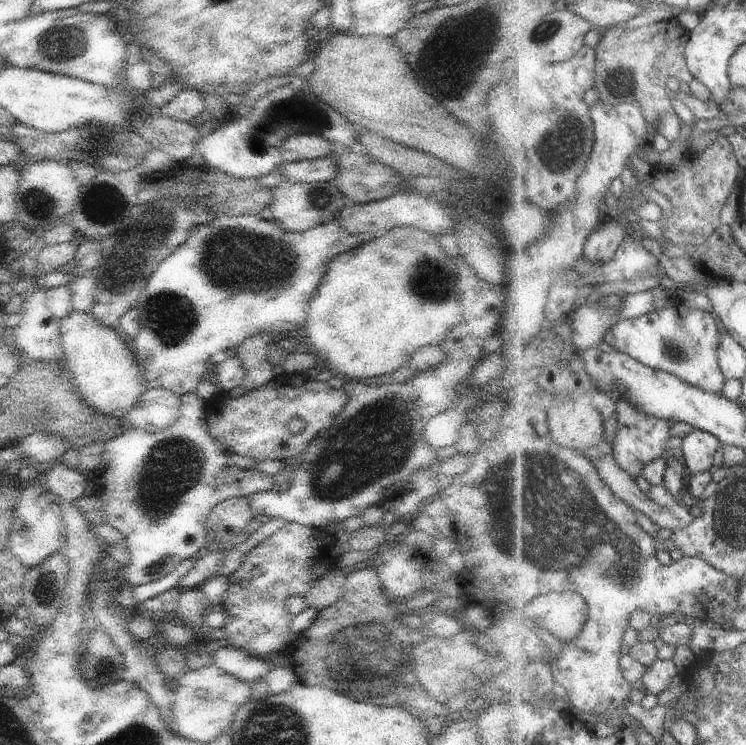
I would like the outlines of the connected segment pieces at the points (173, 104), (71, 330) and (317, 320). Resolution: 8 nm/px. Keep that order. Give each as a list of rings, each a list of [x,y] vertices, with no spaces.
[[[194,88],[182,89],[178,95],[166,103],[162,112],[172,120],[192,123],[192,120],[204,111],[204,95]]]
[[[73,310],[61,319],[61,343],[68,368],[84,400],[102,415],[126,417],[149,388],[142,376],[131,343],[119,331],[98,322],[92,313]]]
[[[396,226],[332,260],[302,330],[323,357],[322,362],[335,374],[364,382],[380,380],[381,375],[410,366],[412,356],[421,347],[444,343],[450,332],[462,323],[458,257],[448,257],[436,238],[414,226]]]

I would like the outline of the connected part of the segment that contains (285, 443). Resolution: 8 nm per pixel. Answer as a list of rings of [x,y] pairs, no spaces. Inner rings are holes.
[[[279,372],[260,388],[248,390],[239,397],[220,397],[220,400],[222,413],[212,418],[208,430],[226,452],[256,461],[277,459],[290,463],[299,460],[299,455],[306,453],[316,436],[334,424],[349,399],[343,388],[331,388],[301,373]],[[296,416],[304,420],[306,427],[294,435],[290,433],[289,424]]]

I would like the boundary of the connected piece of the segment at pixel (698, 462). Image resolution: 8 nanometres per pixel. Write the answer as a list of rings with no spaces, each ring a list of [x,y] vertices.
[[[701,429],[684,438],[679,452],[686,460],[686,467],[692,476],[710,470],[714,466],[714,456],[722,448],[723,442],[714,434]]]

